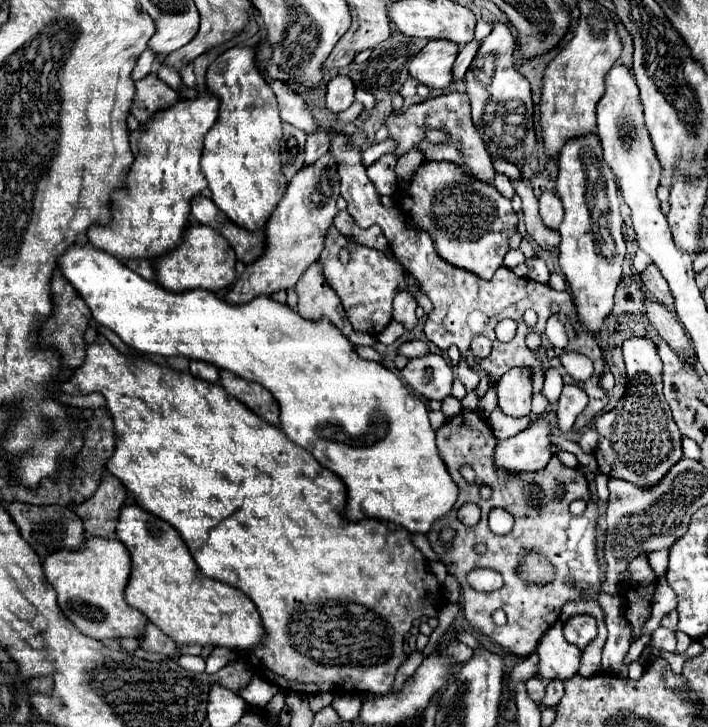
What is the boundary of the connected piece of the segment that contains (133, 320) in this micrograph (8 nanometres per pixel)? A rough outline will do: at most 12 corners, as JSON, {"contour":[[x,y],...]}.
{"contour":[[59,269],[135,351],[269,389],[347,519],[425,535],[459,487],[425,403],[327,319]]}

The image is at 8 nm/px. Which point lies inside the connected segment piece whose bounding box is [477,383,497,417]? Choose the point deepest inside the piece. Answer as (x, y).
(488, 402)

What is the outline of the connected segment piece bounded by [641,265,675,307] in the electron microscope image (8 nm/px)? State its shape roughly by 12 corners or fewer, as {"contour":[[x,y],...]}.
{"contour":[[655,265],[641,273],[645,289],[663,305],[673,307],[665,277]]}

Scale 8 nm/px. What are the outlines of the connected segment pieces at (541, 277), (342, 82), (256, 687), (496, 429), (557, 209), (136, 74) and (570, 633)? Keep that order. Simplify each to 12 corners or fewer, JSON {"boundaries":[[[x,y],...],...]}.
{"boundaries":[[[527,259],[529,279],[547,283],[549,269],[541,259]],[[347,75],[327,83],[327,109],[345,111],[355,101],[355,85]],[[263,677],[239,693],[249,705],[265,707],[279,691]],[[497,407],[491,423],[499,439],[513,437],[531,423],[529,415],[511,417]],[[541,193],[539,213],[553,231],[563,221],[563,205],[555,193]],[[145,51],[133,69],[133,79],[147,77],[153,71],[155,53]],[[591,615],[567,619],[563,635],[585,649],[597,637]]]}

